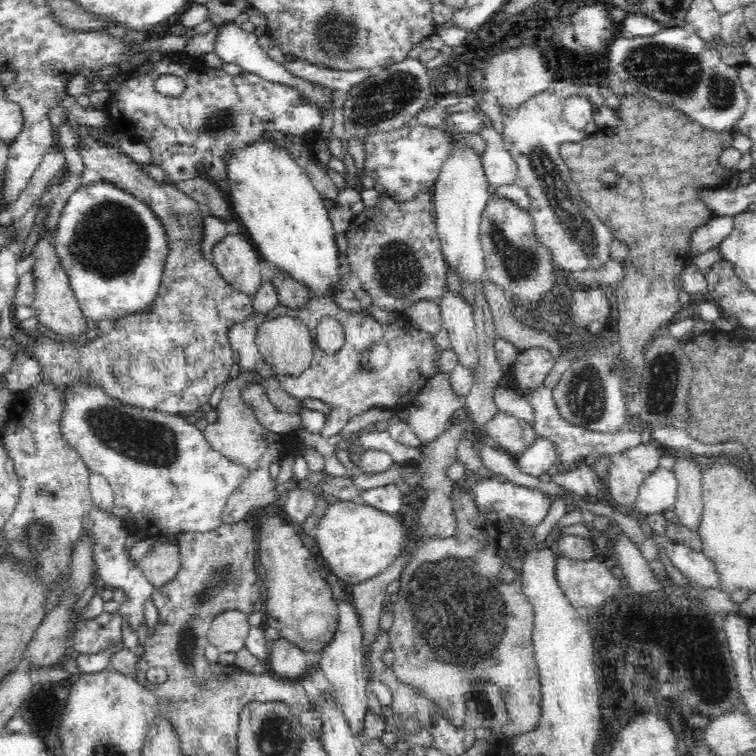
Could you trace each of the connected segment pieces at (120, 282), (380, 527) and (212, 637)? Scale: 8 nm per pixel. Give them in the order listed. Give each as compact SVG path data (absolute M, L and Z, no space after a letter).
M101 179L86 181L71 193L54 231L52 246L59 266L66 271L71 290L88 320L99 323L109 318L116 322L127 313L142 312L158 294L167 257L166 231L145 202L110 182Z
M342 500L328 506L310 537L320 550L326 571L332 570L342 582L352 585L385 572L401 555L409 540L405 523L398 516L366 504Z
M230 609L213 618L207 639L222 652L238 652L245 647L250 628L248 615L238 609Z

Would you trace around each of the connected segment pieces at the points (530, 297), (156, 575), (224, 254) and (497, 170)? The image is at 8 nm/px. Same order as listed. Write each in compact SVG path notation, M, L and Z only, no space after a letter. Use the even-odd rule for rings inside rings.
M498 193L490 195L481 216L479 240L483 249L485 279L506 294L514 294L524 302L536 302L558 284L558 276L552 268L553 249L541 243L529 209L521 209L513 200Z
M156 537L155 546L140 560L139 566L146 579L161 587L176 576L181 565L178 544L166 537Z
M241 231L227 234L212 249L214 265L222 278L237 291L248 296L256 294L262 284L260 273L261 255L247 236Z
M490 121L481 124L479 134L486 141L481 159L488 184L496 188L516 183L517 164L504 145L503 135L494 129Z

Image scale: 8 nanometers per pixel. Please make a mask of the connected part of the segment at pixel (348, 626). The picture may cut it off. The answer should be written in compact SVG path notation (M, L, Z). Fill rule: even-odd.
M340 600L337 603L339 612L338 628L332 642L326 644L325 650L321 654L320 675L325 683L332 685L336 690L337 705L341 706L343 716L346 717L350 730L358 738L359 744L368 739L366 733L362 733L362 720L369 712L367 706L367 680L365 669L363 668L363 630L361 629L361 618L356 607L350 600Z

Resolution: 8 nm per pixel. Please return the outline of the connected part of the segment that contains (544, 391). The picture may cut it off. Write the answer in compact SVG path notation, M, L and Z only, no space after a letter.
M544 386L533 390L528 395L524 396L524 399L533 410L536 435L548 439L548 441L552 441L552 443L556 445L558 457L560 457L560 462L562 462L563 465L570 466L578 459L588 456L595 456L598 459L606 455L606 457L612 458L642 443L641 433L630 429L615 432L615 434L610 434L610 432L592 432L586 430L586 428L581 428L576 424L571 424L563 420L558 408L554 405L552 391Z

